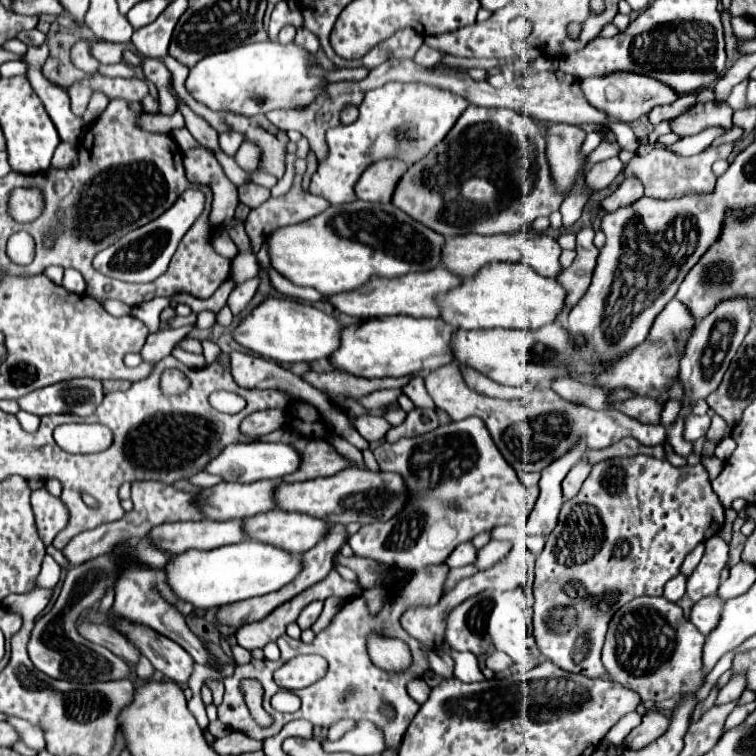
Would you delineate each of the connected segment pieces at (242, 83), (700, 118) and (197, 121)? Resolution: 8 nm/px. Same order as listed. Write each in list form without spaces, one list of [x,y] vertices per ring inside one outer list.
[[[249,43],[203,57],[197,65],[189,69],[185,89],[189,89],[193,99],[213,111],[231,111],[239,115],[257,115],[271,109],[305,107],[315,101],[317,93],[325,91],[323,79],[307,75],[309,65],[315,63],[315,57],[295,43]]]
[[[711,101],[707,105],[695,105],[683,115],[671,121],[671,130],[679,137],[701,133],[707,127],[732,126],[733,109],[726,102]]]
[[[180,97],[178,98],[179,103],[177,110],[185,117],[185,127],[189,129],[189,133],[191,133],[199,143],[203,143],[205,147],[215,149],[215,153],[217,153],[217,151],[219,151],[219,145],[217,145],[217,131],[215,131],[205,119],[201,119],[199,115],[195,115]]]

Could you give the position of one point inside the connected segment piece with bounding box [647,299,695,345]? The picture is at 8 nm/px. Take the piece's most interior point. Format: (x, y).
(673, 319)

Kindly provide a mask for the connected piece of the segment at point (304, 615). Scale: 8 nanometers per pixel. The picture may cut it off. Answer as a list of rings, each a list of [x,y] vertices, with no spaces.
[[[311,601],[311,603],[301,611],[301,615],[297,617],[299,627],[301,627],[301,629],[309,629],[309,627],[317,621],[317,617],[321,615],[321,611],[323,611],[323,601]]]

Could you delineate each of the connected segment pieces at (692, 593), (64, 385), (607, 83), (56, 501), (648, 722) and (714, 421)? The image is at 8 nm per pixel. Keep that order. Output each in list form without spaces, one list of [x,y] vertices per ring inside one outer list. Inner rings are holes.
[[[715,535],[705,541],[705,553],[695,571],[687,577],[687,595],[691,601],[699,601],[707,595],[715,595],[719,589],[719,573],[729,561],[729,547]]]
[[[71,379],[45,389],[37,389],[37,393],[19,397],[17,405],[19,409],[39,417],[51,413],[75,413],[85,417],[91,415],[101,401],[103,401],[101,381]]]
[[[611,73],[607,77],[587,77],[581,81],[583,97],[599,111],[603,111],[611,121],[633,123],[647,115],[653,107],[671,105],[677,99],[677,93],[661,81],[655,81],[645,75],[635,73]]]
[[[45,487],[33,491],[31,509],[35,513],[37,533],[45,545],[51,545],[53,537],[67,525],[69,513],[59,497],[53,497]]]
[[[649,711],[643,721],[625,737],[625,747],[629,749],[643,749],[651,741],[659,739],[669,727],[669,717],[661,715],[657,711]]]
[[[713,415],[711,417],[711,427],[707,431],[707,439],[713,439],[713,441],[721,441],[729,435],[729,425],[719,417],[719,415]]]

